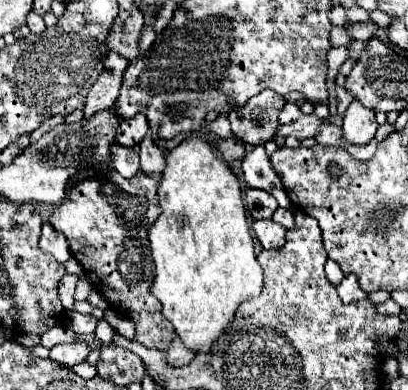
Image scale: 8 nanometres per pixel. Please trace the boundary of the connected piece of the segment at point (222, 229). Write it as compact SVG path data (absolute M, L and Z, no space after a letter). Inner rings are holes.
M187 137L173 149L163 149L167 167L159 183L161 215L149 229L151 257L155 263L155 281L151 293L161 301L161 313L171 321L177 335L197 351L211 349L213 341L229 329L237 307L253 295L259 295L263 271L253 253L253 237L243 207L241 185L229 165L219 157L215 147L203 137Z

